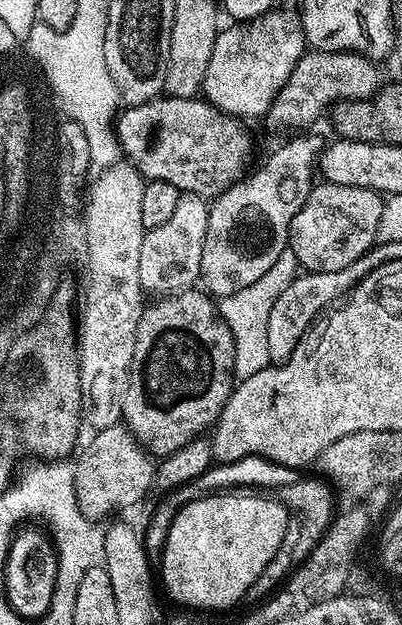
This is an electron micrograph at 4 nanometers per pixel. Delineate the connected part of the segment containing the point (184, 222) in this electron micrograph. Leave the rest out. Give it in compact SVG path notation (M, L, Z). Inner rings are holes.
M192 192L179 197L173 214L161 226L144 231L141 242L141 286L155 298L170 296L190 288L201 276L201 254L205 250L205 230L209 226L209 204Z

